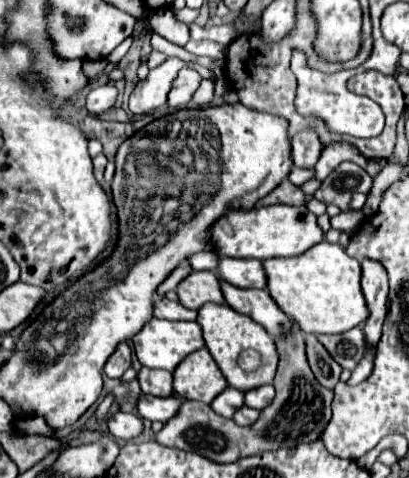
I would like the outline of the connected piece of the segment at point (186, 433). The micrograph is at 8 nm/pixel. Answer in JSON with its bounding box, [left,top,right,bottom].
[159,326,333,462]

